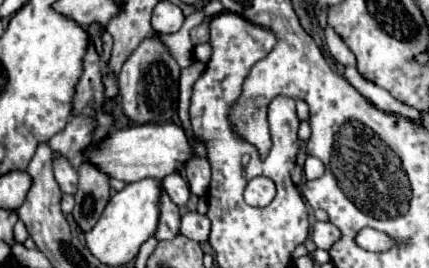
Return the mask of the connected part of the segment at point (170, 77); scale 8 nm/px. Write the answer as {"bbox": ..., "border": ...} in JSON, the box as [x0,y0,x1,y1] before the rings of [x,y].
{"bbox":[119,34,181,122],"border":[[[157,34],[147,36],[125,60],[119,74],[119,94],[125,116],[135,122],[169,122],[177,114],[179,74],[181,68],[161,38]]]}

